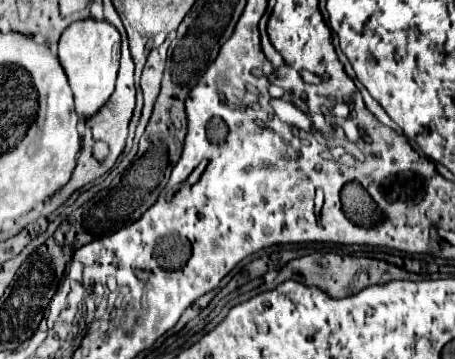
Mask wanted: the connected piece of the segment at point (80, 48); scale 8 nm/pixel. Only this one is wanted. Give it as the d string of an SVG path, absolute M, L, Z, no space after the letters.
M88 18L74 22L64 30L58 42L58 60L74 92L76 112L84 118L90 118L108 102L114 92L120 62L120 34L112 24L106 24L104 20Z

